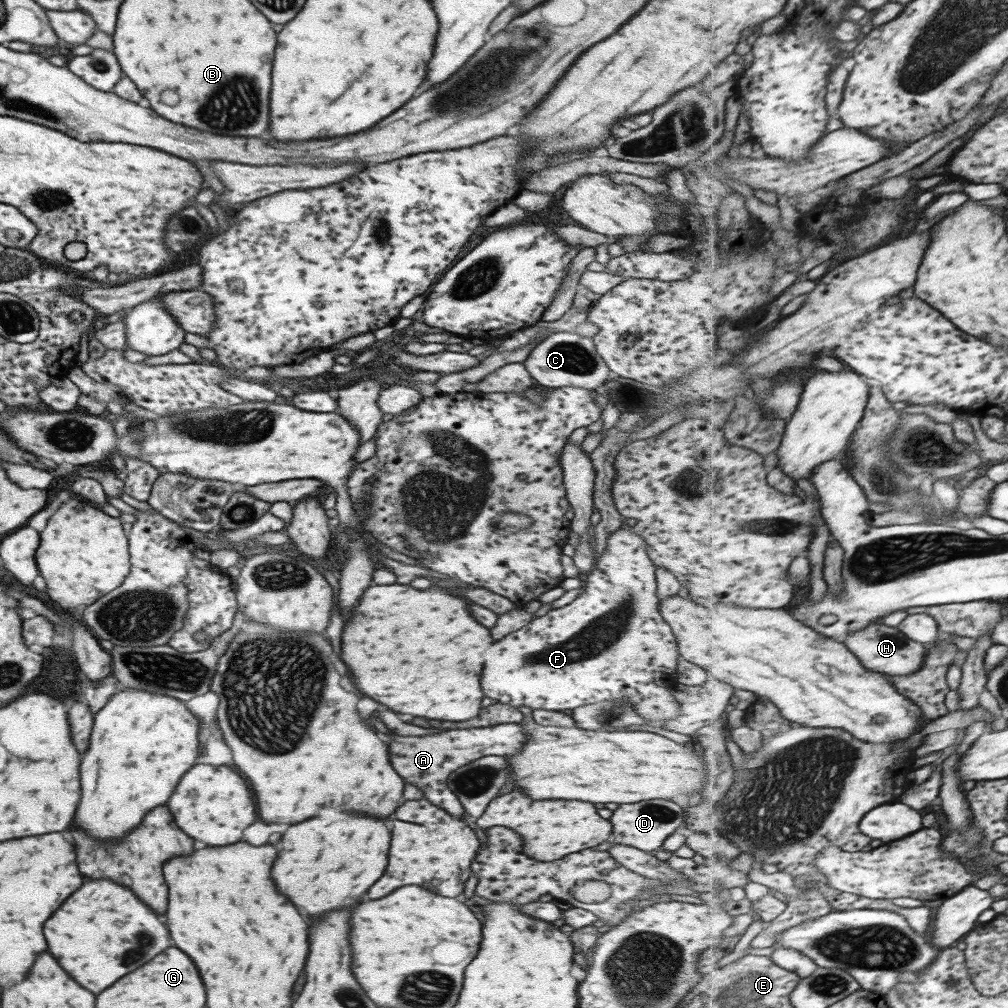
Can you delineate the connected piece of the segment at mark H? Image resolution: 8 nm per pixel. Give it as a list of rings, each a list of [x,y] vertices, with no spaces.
[[[875,621],[869,624],[869,628],[863,628],[859,632],[853,632],[845,638],[845,644],[859,656],[865,668],[873,672],[881,672],[887,676],[911,676],[919,670],[928,655],[928,648],[923,643],[907,636],[899,627],[891,628],[891,625]]]

